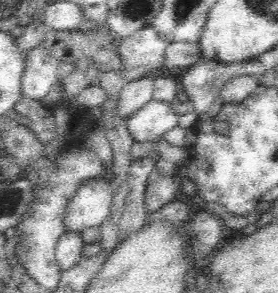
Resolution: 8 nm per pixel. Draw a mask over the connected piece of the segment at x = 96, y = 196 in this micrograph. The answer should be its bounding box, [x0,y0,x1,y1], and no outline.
[63,176,114,233]

